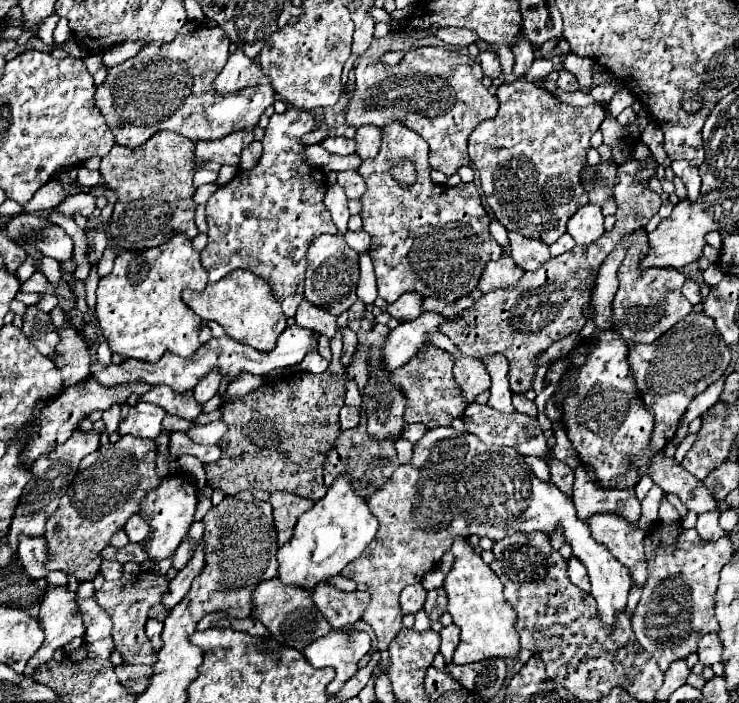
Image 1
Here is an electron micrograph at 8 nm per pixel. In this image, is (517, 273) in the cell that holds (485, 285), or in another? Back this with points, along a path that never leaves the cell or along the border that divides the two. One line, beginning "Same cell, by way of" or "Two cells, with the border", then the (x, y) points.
Same cell, by way of (501, 273)

